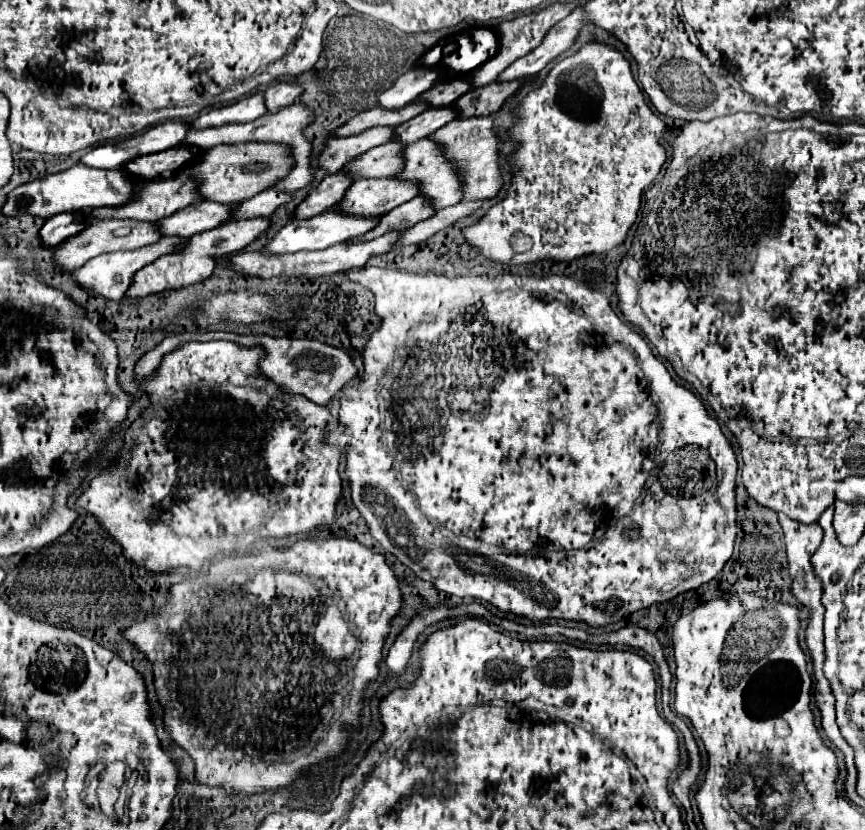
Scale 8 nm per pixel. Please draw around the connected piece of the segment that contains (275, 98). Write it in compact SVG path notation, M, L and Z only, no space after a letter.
M285 82L273 84L271 88L267 88L267 90L263 92L265 108L267 108L269 114L275 114L275 112L279 112L281 108L293 104L299 94L301 94L301 88L299 88L297 84L285 84Z

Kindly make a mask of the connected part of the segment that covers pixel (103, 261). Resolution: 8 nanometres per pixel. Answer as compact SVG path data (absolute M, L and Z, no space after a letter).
M161 238L157 244L153 246L147 246L147 248L137 248L137 250L131 250L131 252L111 252L111 254L103 254L103 256L97 256L97 258L91 258L83 268L75 270L71 274L71 278L77 282L77 286L81 286L83 290L87 292L93 292L97 296L103 296L107 300L121 300L125 290L129 288L131 284L131 276L143 268L145 264L151 264L151 260L157 260L159 256L165 256L165 254L171 254L173 246L183 242L185 238Z

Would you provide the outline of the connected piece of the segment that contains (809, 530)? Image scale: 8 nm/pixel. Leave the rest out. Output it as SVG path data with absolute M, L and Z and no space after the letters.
M791 518L779 520L783 532L785 532L785 544L787 544L787 560L789 560L789 574L791 574L791 588L803 588L799 580L819 580L811 572L811 556L821 544L823 530L819 524L801 524Z

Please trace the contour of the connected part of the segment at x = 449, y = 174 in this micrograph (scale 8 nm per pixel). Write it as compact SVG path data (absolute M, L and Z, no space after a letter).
M423 138L419 142L415 142L415 144L405 146L401 158L403 158L403 170L397 172L393 178L413 182L419 188L419 196L427 198L429 204L435 208L435 212L459 202L459 196L461 196L461 192L459 192L459 186L461 186L459 176L455 174L455 168L441 156L439 146L435 146L431 140Z

